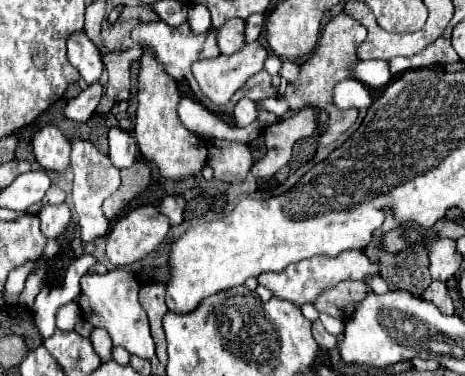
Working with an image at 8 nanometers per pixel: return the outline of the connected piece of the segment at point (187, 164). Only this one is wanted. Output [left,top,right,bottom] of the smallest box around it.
[134,51,206,179]

